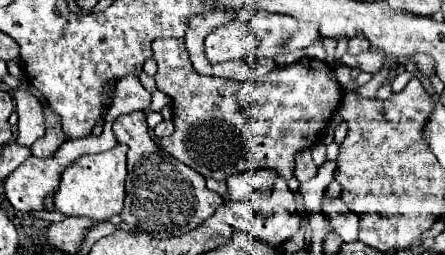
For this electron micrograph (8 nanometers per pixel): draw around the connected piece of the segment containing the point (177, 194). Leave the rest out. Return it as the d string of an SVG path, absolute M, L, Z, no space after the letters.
M156 90L152 94L152 102L146 112L132 112L118 116L114 120L114 136L118 142L128 144L128 178L126 178L126 200L122 210L122 220L130 226L136 226L140 232L152 236L152 238L168 238L168 236L180 236L184 232L194 230L200 226L220 204L222 198L206 188L206 180L194 172L192 168L186 168L186 164L178 162L170 154L162 152L156 142L150 138L148 126L146 126L146 114L162 110L170 98Z

